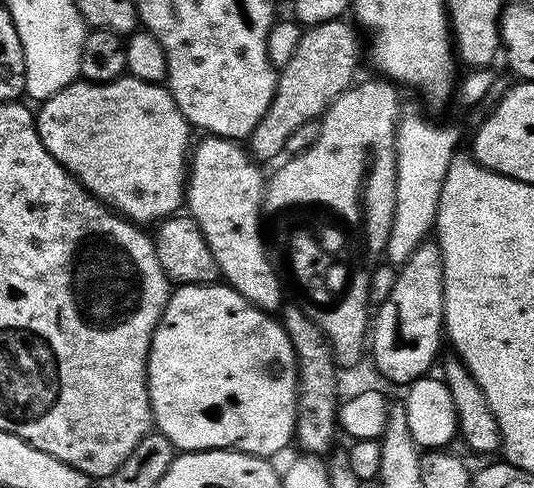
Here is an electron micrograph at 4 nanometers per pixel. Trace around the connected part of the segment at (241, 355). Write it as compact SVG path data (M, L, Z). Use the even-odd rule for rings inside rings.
M227 284L206 286L177 285L169 293L168 303L160 322L152 333L152 346L148 350L148 399L152 405L152 420L155 429L176 445L177 451L194 450L241 450L243 454L256 454L259 458L271 459L272 454L284 450L293 441L296 433L296 353L283 325L276 322L267 310L259 310L246 296Z

